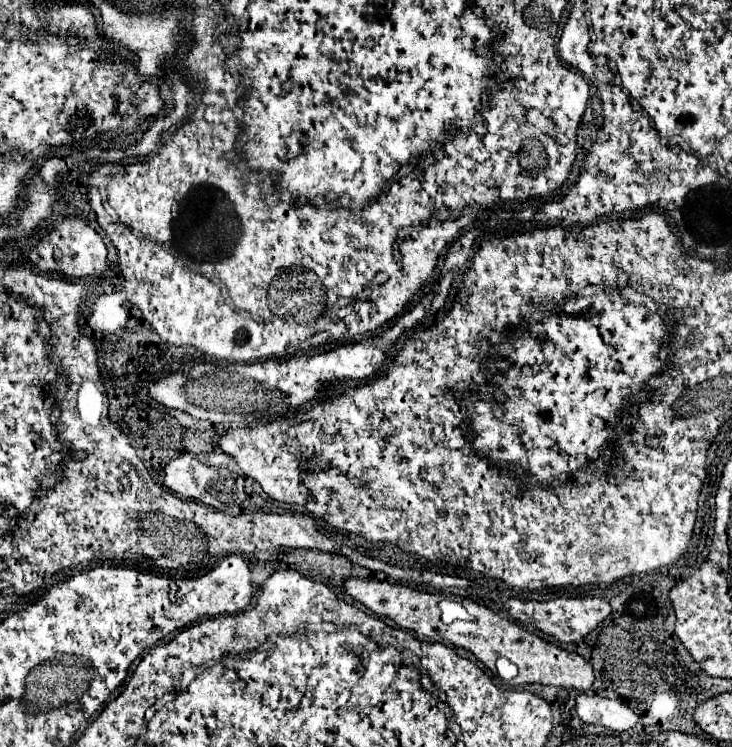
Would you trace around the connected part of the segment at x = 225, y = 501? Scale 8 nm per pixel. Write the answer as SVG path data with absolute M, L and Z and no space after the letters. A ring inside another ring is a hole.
M180 455L176 459L172 459L166 467L164 467L164 485L180 495L180 497L190 497L190 499L196 499L200 503L206 503L222 513L236 513L240 503L246 499L246 493L244 493L244 477L232 473L230 469L216 469L216 467L210 467L210 465L204 465L200 463L196 457L192 455Z

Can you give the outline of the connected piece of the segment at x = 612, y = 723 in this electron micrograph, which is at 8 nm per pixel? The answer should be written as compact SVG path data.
M578 695L576 713L582 723L602 725L612 731L632 729L640 717L620 699L602 699L598 695Z

